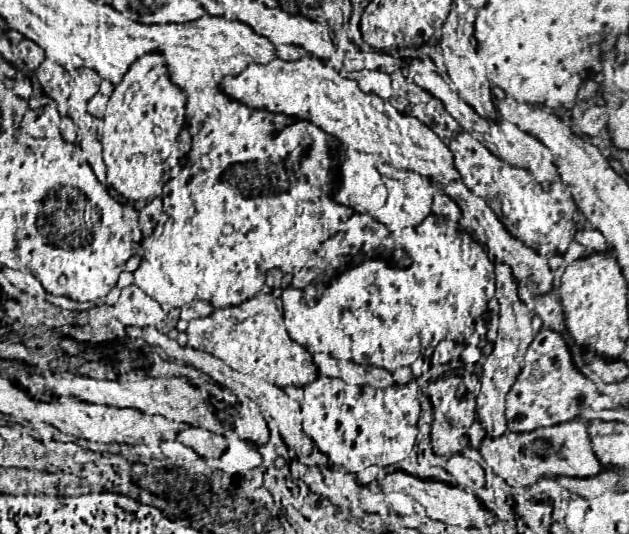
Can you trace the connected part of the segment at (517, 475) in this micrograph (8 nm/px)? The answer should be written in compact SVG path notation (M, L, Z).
M568 420L556 426L536 428L520 434L506 430L500 434L500 438L484 438L480 454L492 474L500 476L512 486L532 486L546 474L590 476L600 470L600 464L586 440L586 426L582 420Z

